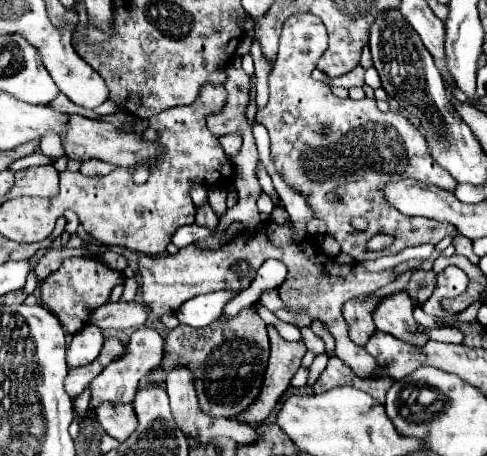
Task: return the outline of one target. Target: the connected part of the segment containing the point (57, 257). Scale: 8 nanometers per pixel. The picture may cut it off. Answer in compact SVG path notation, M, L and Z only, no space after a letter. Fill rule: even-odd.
M61 248L61 250L52 250L45 254L34 267L34 271L37 275L39 281L43 281L50 273L56 272L63 261L67 258L74 256L85 256L90 257L90 255L72 255L74 249Z

